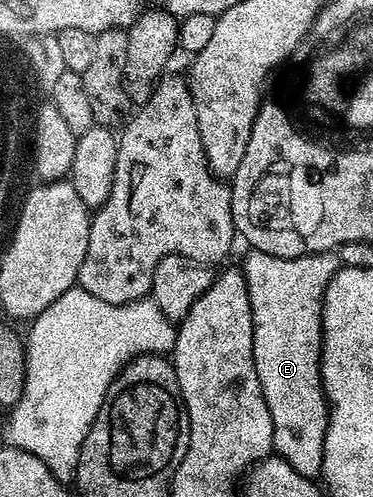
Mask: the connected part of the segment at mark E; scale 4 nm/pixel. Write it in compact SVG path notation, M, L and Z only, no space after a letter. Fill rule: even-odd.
M250 249L240 262L252 307L252 359L272 415L273 452L300 475L311 479L322 472L324 435L330 404L322 386L322 300L326 285L340 268L337 252L306 257L277 257Z

